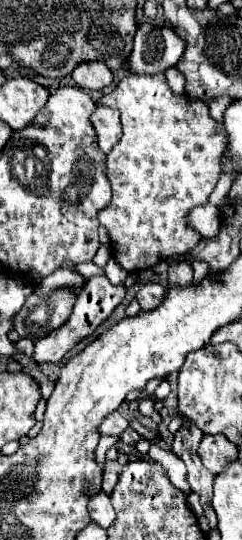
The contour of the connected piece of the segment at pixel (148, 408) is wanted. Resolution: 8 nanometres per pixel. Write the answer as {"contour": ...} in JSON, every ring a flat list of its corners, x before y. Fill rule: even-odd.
{"contour":[[144,397,144,399,140,401,140,405,138,405,138,411,140,411,142,415,146,415,146,417,154,419,156,423,160,423,160,421,162,421,162,419,160,419,160,413,154,409,154,401,152,401,152,399,148,399,148,397]]}

